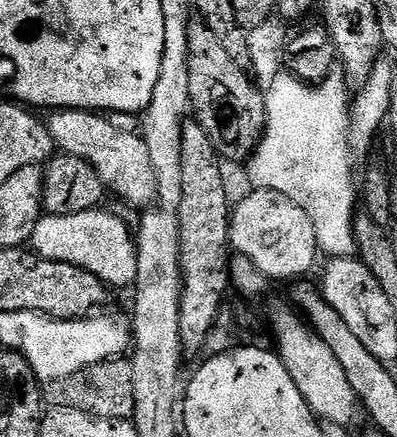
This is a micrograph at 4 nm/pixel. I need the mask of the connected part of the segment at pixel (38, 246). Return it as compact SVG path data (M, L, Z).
M103 208L88 210L87 212L75 212L67 216L55 216L48 214L41 216L32 226L33 235L31 237L32 253L38 254L40 258L55 260L56 262L66 262L72 266L78 266L80 270L94 274L100 282L104 282L106 287L113 286L132 287L137 271L137 245L131 230L128 230L119 219L113 214L107 214Z

